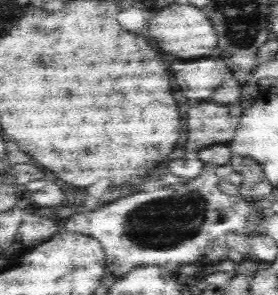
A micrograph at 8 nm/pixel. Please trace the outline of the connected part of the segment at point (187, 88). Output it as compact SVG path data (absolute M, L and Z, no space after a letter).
M220 58L201 61L175 61L171 65L173 77L181 93L189 99L189 105L211 101L213 91L232 75L232 71Z

